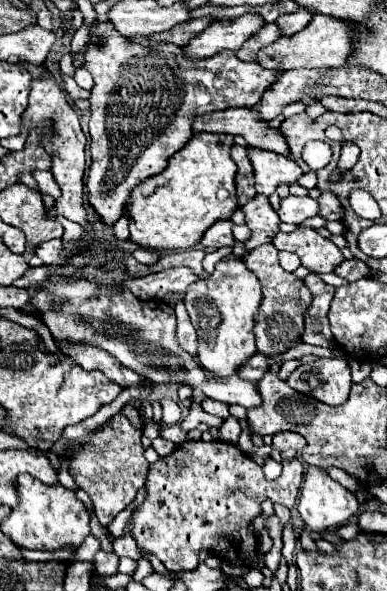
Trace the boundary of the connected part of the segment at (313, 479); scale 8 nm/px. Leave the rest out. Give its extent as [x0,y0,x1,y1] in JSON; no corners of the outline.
[299,466,359,534]

